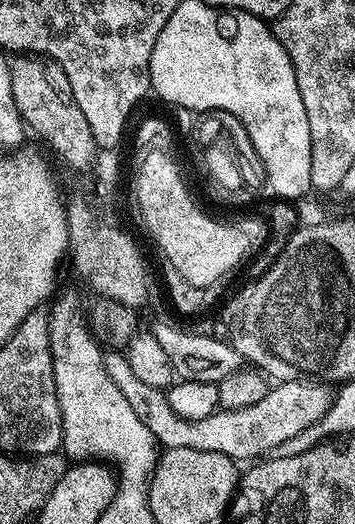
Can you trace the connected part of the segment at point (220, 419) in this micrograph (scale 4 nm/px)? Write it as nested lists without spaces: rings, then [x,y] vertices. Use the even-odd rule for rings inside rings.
[[[105,352],[104,366],[106,375],[114,379],[114,387],[122,391],[134,415],[138,415],[138,419],[142,419],[142,423],[150,427],[150,435],[154,435],[154,439],[164,449],[194,447],[194,451],[218,451],[218,455],[231,457],[237,463],[248,460],[251,462],[271,454],[278,447],[278,443],[286,443],[286,439],[294,439],[298,431],[306,431],[306,427],[318,423],[318,419],[322,419],[322,415],[330,411],[334,400],[331,384],[311,379],[281,381],[273,384],[268,394],[258,399],[258,403],[250,403],[250,407],[221,410],[206,415],[206,419],[190,421],[170,411],[165,390],[149,387],[148,384],[142,383],[142,379],[136,378],[123,352]]]

